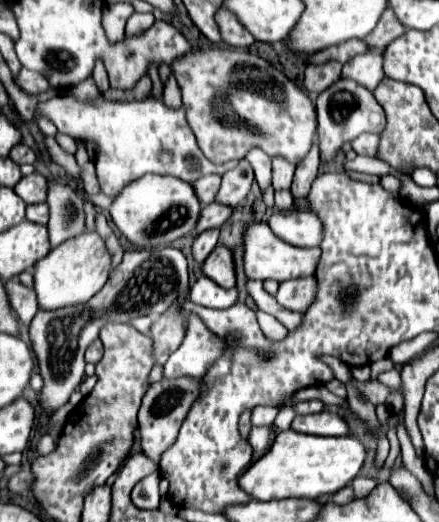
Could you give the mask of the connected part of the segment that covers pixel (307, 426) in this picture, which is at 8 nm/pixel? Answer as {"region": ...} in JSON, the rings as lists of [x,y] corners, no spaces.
{"region":[[[319,412],[307,416],[295,416],[291,428],[301,434],[315,434],[315,436],[347,436],[347,424],[333,412]]]}

